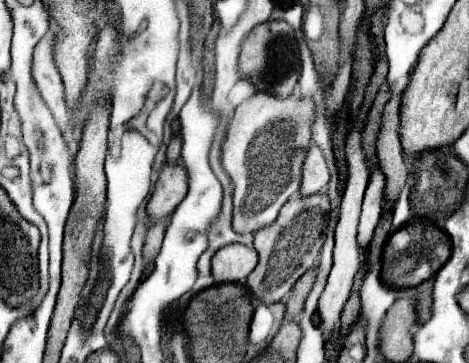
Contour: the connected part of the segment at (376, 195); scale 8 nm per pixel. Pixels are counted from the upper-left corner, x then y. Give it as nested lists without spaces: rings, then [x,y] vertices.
[[[377,165],[371,173],[371,179],[363,197],[363,211],[361,211],[361,223],[359,223],[359,235],[357,235],[357,243],[361,249],[367,249],[367,245],[371,243],[373,231],[383,213],[383,199],[385,199],[383,189],[385,189],[385,175]]]

